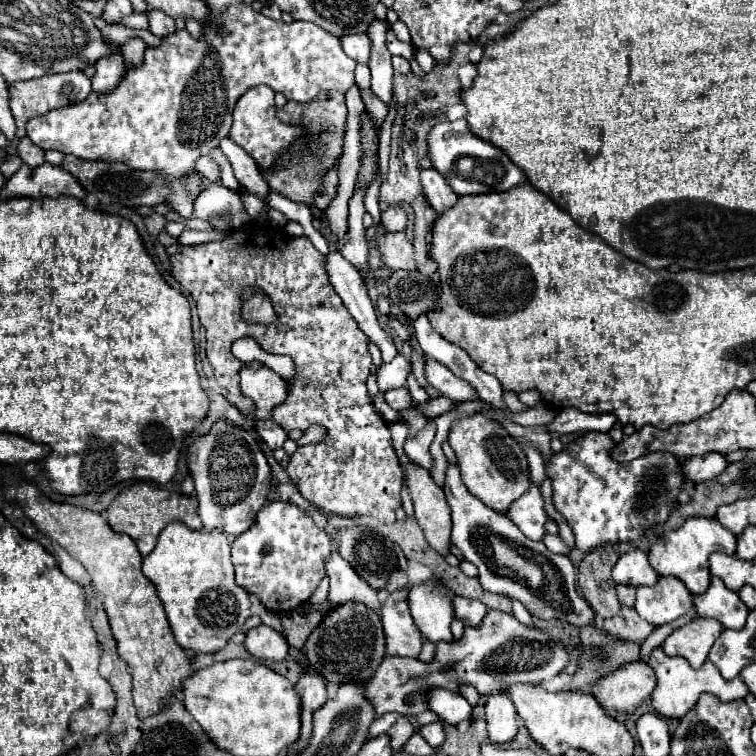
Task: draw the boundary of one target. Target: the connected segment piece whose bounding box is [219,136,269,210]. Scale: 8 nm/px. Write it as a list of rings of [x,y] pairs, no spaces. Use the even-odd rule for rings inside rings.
[[[225,136],[219,144],[219,148],[223,150],[223,154],[229,158],[231,166],[233,166],[233,172],[239,180],[241,186],[247,188],[249,194],[255,194],[263,200],[265,204],[265,210],[269,210],[269,204],[267,204],[267,194],[269,194],[269,186],[263,182],[259,170],[257,170],[257,164],[255,160],[241,148],[237,146],[229,136]]]

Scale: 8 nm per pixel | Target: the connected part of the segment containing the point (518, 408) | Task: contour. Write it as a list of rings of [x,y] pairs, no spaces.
[[[504,391],[503,399],[507,408],[513,412],[522,412],[523,410],[528,409],[528,407],[526,407],[524,404],[521,404],[515,392]]]

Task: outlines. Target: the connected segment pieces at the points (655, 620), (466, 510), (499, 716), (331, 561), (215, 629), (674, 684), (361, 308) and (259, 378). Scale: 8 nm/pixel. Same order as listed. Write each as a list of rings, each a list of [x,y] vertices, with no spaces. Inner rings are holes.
[[[673,576],[659,578],[655,586],[637,586],[635,610],[643,620],[657,628],[687,614],[691,606],[693,594]]]
[[[459,466],[447,468],[443,490],[453,518],[451,542],[463,552],[469,562],[479,568],[477,578],[483,590],[519,600],[533,616],[541,620],[565,620],[577,628],[597,626],[597,614],[575,590],[575,568],[569,556],[553,554],[543,542],[525,538],[513,522],[509,522],[493,508],[485,506],[461,482]],[[549,560],[563,560],[563,568]]]
[[[505,692],[489,694],[485,702],[485,718],[491,742],[509,742],[519,728],[517,712],[511,698]]]
[[[331,552],[331,556],[325,562],[325,570],[327,570],[327,576],[331,578],[329,608],[341,606],[345,602],[363,602],[369,608],[379,610],[375,590],[337,552]]]
[[[171,522],[159,534],[159,540],[157,540],[157,546],[153,548],[153,552],[149,556],[145,556],[143,574],[147,574],[155,582],[157,594],[159,594],[163,606],[165,606],[169,624],[171,624],[173,634],[175,634],[175,640],[185,650],[195,650],[195,652],[217,652],[217,650],[221,650],[227,644],[227,640],[253,614],[259,614],[265,624],[273,626],[275,630],[279,630],[283,634],[283,628],[281,628],[277,614],[267,612],[267,608],[261,606],[261,600],[255,594],[249,594],[243,586],[237,586],[237,582],[233,578],[231,546],[229,546],[227,536],[221,534],[221,530],[211,530],[211,532],[199,530],[197,532],[197,530],[189,530],[183,522]]]
[[[661,646],[653,648],[651,654],[647,656],[645,660],[653,670],[655,670],[655,678],[657,678],[657,684],[655,684],[655,690],[651,694],[651,700],[653,700],[653,708],[655,712],[659,712],[661,716],[669,716],[669,718],[681,718],[683,714],[687,714],[695,702],[699,700],[701,694],[705,692],[713,692],[717,698],[721,698],[723,702],[729,702],[729,700],[741,700],[745,698],[745,694],[749,692],[747,686],[743,684],[741,678],[733,678],[731,682],[725,680],[719,670],[707,660],[699,670],[691,668],[689,662],[685,662],[685,658],[669,658]]]
[[[333,250],[325,260],[327,260],[331,284],[333,284],[335,292],[341,296],[349,314],[357,320],[359,328],[367,334],[367,338],[379,346],[379,350],[383,354],[383,362],[393,360],[393,356],[397,356],[395,344],[389,338],[389,334],[379,326],[375,308],[367,296],[367,288],[363,284],[361,274],[337,250]]]
[[[243,362],[241,368],[241,394],[255,404],[253,424],[259,420],[271,420],[273,408],[277,408],[289,396],[287,382],[261,362]]]

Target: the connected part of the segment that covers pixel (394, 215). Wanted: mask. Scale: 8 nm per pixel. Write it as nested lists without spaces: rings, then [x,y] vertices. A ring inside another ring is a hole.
[[[389,206],[383,214],[381,214],[381,224],[389,230],[389,232],[401,232],[407,228],[407,212],[401,206]]]

